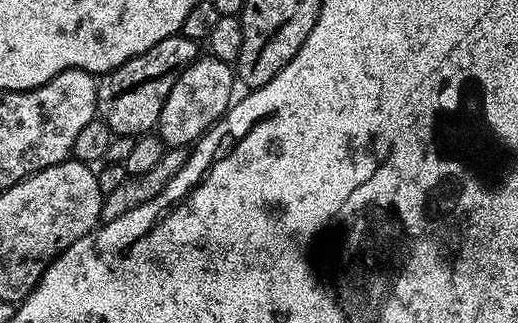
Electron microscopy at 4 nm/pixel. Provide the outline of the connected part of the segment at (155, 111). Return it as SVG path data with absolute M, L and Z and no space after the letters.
M180 34L163 38L163 42L155 42L151 50L123 62L123 66L112 68L110 72L100 77L97 85L97 116L107 122L107 126L119 136L132 136L134 138L152 133L157 127L157 119L163 110L163 102L167 102L167 94L171 94L171 86L199 58L198 41Z

